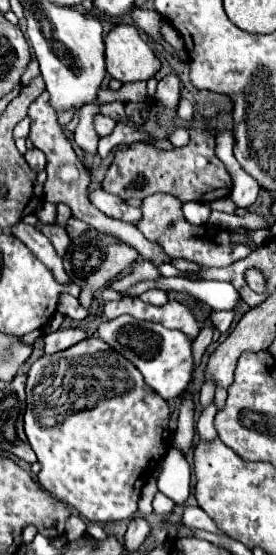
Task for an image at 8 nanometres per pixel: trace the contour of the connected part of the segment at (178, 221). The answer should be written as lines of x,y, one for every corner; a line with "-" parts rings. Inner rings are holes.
151,194
143,200
143,218
141,222
137,224
137,228
141,230
141,234
151,240
151,242
157,242
171,258
187,258
191,262
197,262
199,266
229,266
237,260
243,258
243,254
249,254
251,250
243,244
237,244
237,246
231,246
227,238
213,238
213,240
207,240
207,238
201,238
199,236
199,230
197,226
189,224
185,218
183,218
183,212
181,212
181,202
175,200
175,196
171,194

